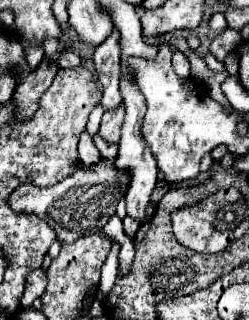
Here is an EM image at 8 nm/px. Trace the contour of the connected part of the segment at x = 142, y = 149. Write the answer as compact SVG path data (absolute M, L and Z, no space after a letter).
M122 73L120 77L120 93L122 93L122 101L126 105L126 121L122 125L122 139L120 139L120 151L118 151L118 157L116 157L116 163L118 167L126 167L126 171L130 173L130 189L126 193L126 211L132 219L136 219L138 223L142 223L142 219L146 217L146 207L150 203L150 193L152 189L156 187L156 175L158 175L158 167L154 163L154 155L148 147L148 143L142 139L142 133L140 133L140 127L142 127L142 119L144 119L144 111L146 111L146 105L144 105L144 97L140 93L140 89L134 85L132 77Z

